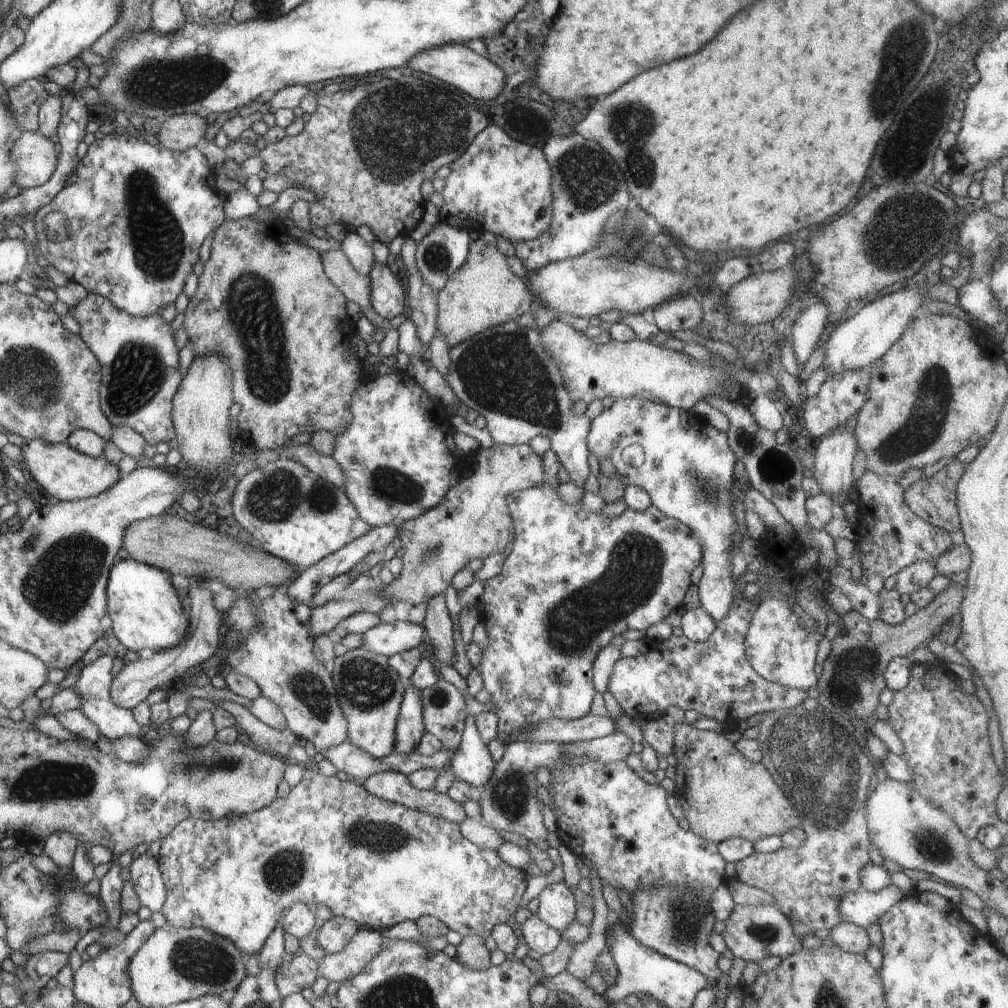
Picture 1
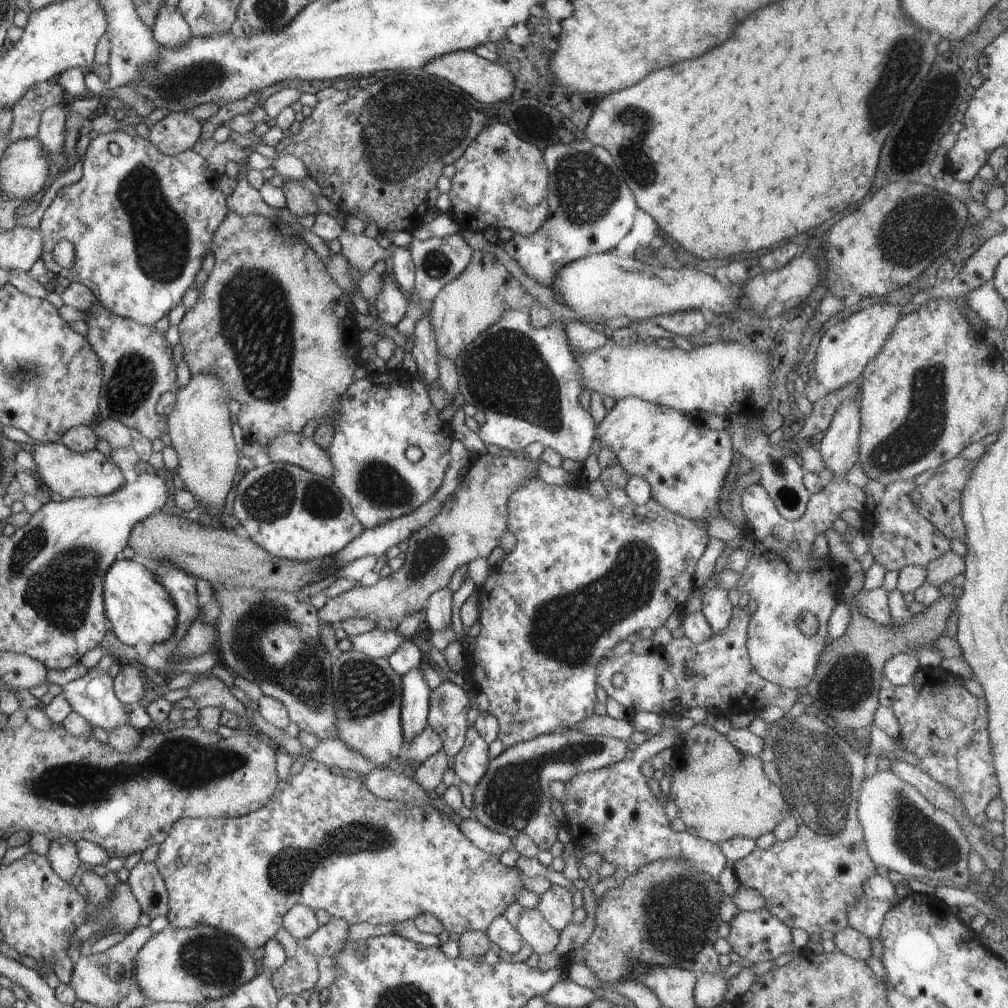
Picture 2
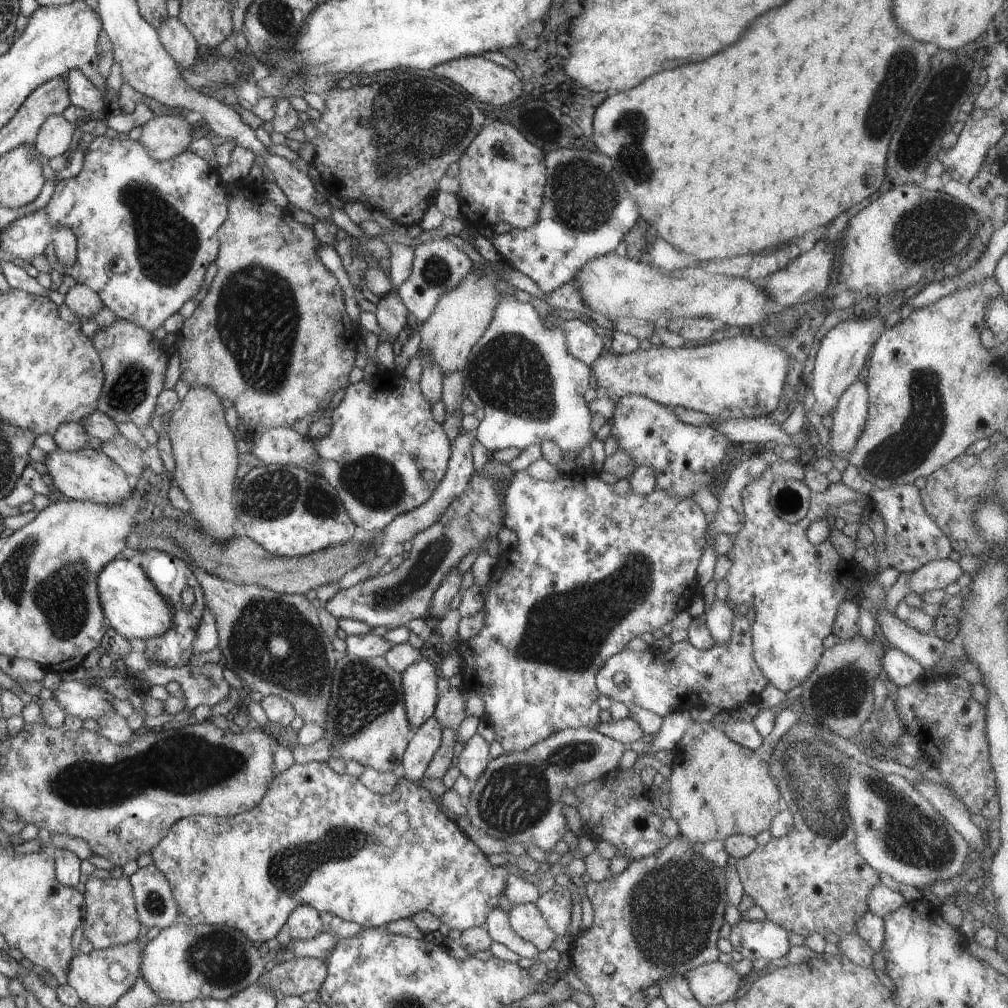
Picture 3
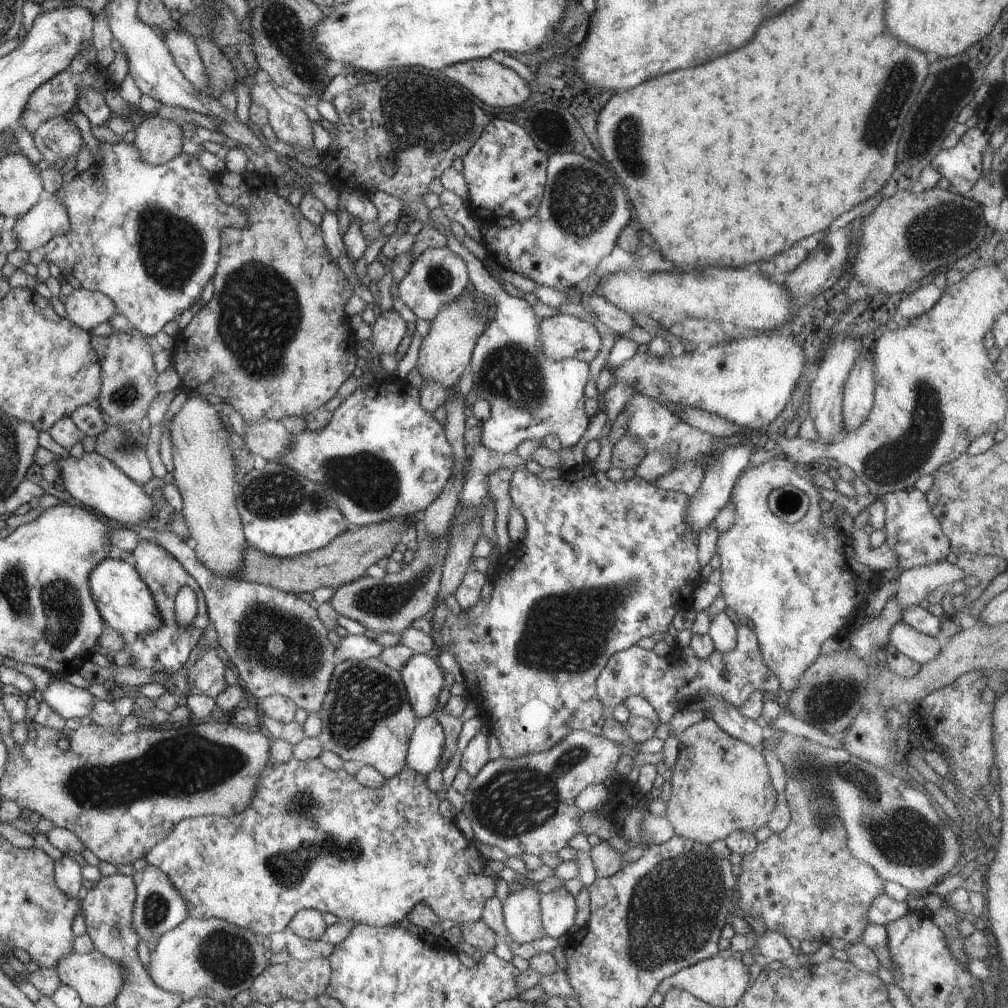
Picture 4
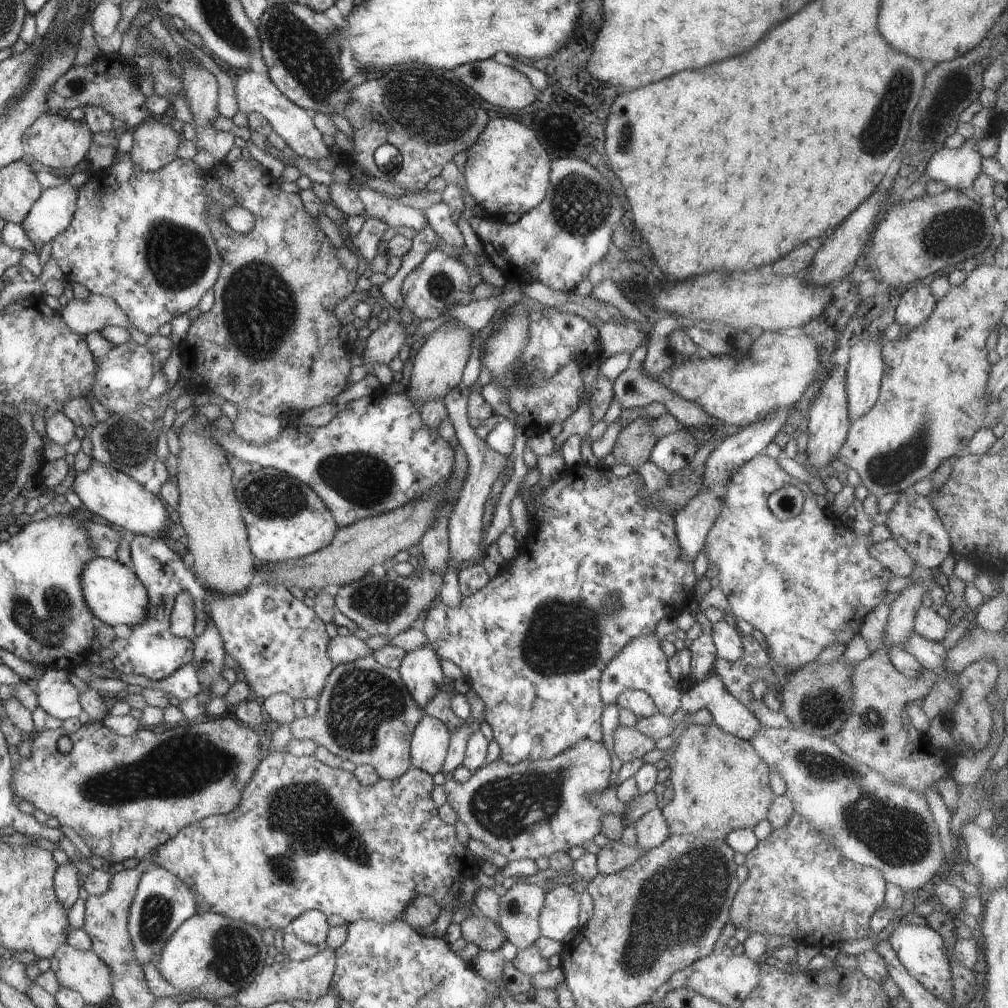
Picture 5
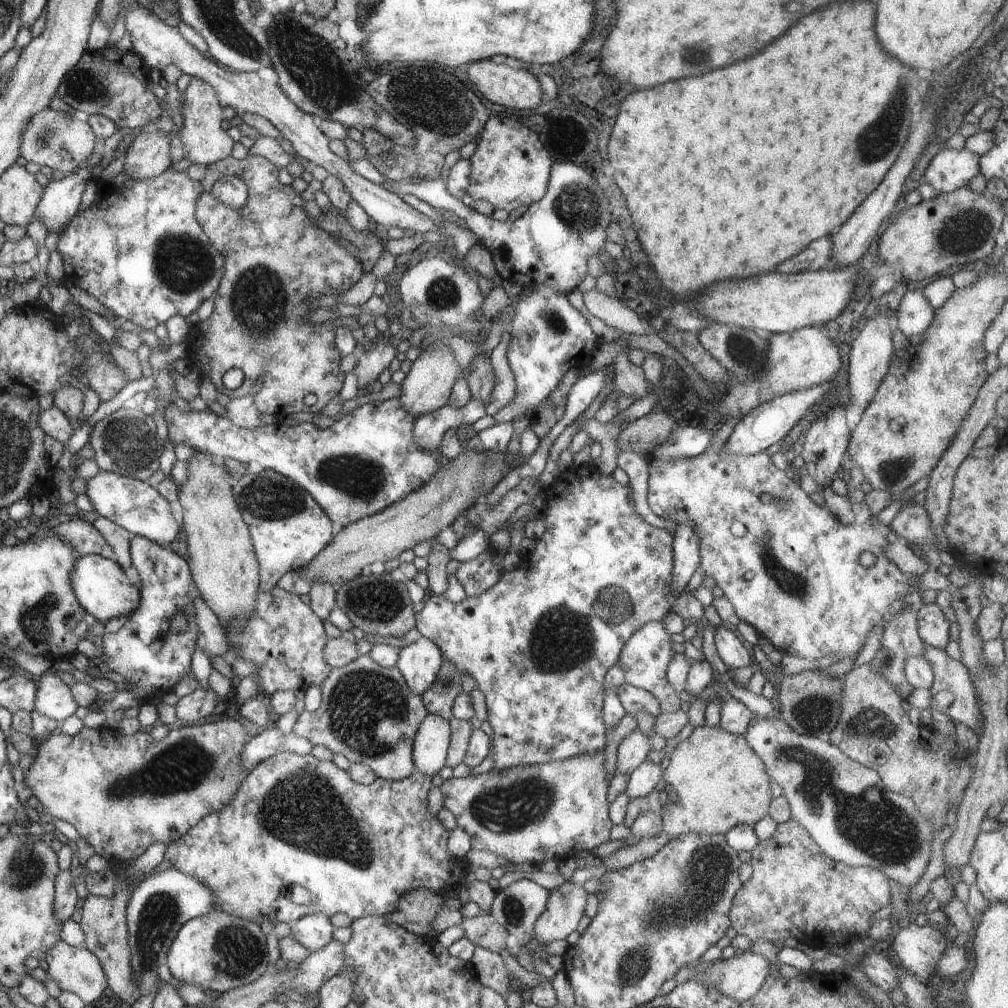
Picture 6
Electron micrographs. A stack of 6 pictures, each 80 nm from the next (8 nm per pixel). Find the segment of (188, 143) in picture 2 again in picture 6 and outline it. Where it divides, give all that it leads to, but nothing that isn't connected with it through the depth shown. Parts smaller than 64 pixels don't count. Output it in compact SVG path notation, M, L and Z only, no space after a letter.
M161 127L152 132L140 131L127 146L124 168L129 177L148 179L161 175L173 164L170 156L170 138Z

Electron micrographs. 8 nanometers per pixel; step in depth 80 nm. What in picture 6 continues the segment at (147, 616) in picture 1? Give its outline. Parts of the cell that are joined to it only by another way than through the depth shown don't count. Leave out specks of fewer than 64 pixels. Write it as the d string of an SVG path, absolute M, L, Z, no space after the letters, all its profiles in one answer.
M82 555L76 559L71 574L71 585L77 599L100 622L128 618L138 608L141 589L130 581L118 559L107 559L100 555Z

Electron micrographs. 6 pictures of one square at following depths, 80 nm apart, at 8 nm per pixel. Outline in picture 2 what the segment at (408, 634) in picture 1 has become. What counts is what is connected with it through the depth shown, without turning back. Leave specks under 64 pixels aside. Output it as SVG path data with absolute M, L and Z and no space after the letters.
M377 627L374 630L370 630L370 632L355 635L349 639L352 644L352 649L356 650L356 652L363 653L368 657L384 658L393 654L400 644L407 642L404 636L400 636L396 632L396 629L380 630Z

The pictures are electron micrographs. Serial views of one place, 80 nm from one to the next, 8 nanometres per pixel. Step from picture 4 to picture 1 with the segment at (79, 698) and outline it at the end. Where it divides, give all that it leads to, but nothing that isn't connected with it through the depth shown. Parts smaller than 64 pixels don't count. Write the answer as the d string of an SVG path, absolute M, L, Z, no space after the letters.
M107 652L104 656L94 660L92 664L84 666L78 680L72 686L76 690L76 696L82 698L82 706L80 706L79 710L98 727L101 734L106 738L110 738L111 742L116 738L122 738L122 736L136 736L136 738L147 741L151 735L150 729L145 729L140 725L130 709L122 708L116 702L112 702L110 686L112 686L113 678L110 668L113 667L113 660L114 654Z

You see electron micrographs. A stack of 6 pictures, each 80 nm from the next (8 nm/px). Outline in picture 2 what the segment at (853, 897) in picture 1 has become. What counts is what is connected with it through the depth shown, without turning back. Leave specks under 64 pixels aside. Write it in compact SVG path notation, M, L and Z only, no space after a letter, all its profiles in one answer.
M864 895L848 908L848 923L851 928L862 932L870 940L880 938L881 927L888 913L893 908L890 902L872 900Z

